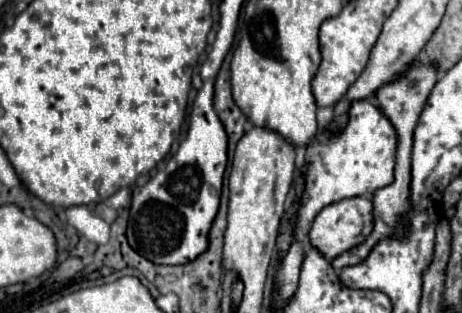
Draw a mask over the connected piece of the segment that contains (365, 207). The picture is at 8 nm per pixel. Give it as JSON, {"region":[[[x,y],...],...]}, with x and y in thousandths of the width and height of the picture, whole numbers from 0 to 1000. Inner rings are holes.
{"region":[[[766,626],[766,633],[745,633],[736,645],[710,652],[675,709],[671,728],[671,780],[706,824],[719,831],[727,818],[736,818],[740,805],[762,799],[762,786],[775,786],[797,748],[805,741],[805,645],[797,633],[784,626]]]}

